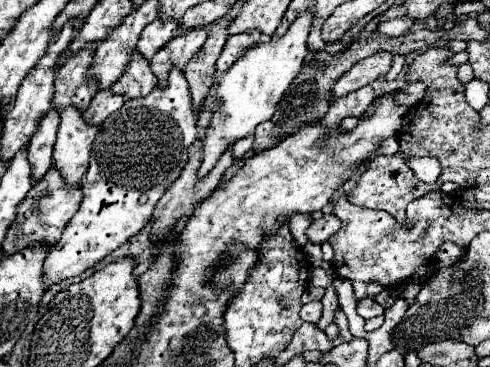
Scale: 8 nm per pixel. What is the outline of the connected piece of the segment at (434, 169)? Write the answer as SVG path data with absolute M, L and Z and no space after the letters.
M410 158L410 160L406 160L408 162L408 166L412 168L412 172L416 174L416 178L418 180L422 180L422 182L436 182L438 180L438 176L442 174L442 166L438 164L438 160L434 160L434 158Z

